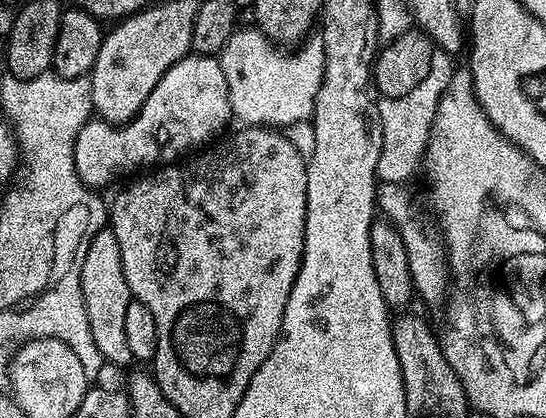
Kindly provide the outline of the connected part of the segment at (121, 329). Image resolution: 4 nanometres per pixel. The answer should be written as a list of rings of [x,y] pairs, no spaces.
[[[109,233],[100,235],[89,253],[89,261],[85,265],[85,289],[89,301],[89,317],[93,317],[93,334],[97,337],[97,345],[101,348],[104,364],[115,371],[127,371],[131,366],[136,366],[133,344],[129,342],[128,318],[129,305],[133,305],[137,300],[129,285],[129,277],[125,277],[125,257],[121,257],[121,249]]]

